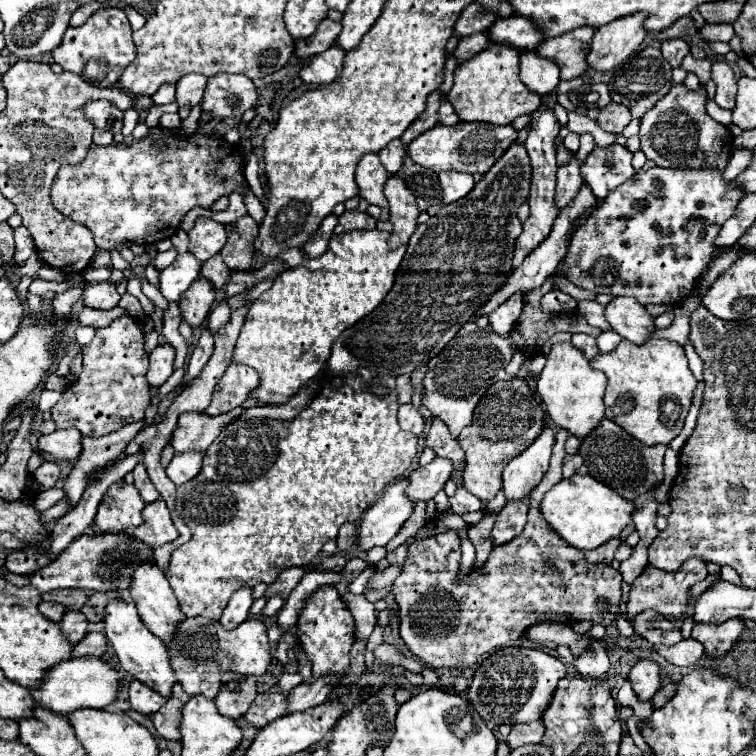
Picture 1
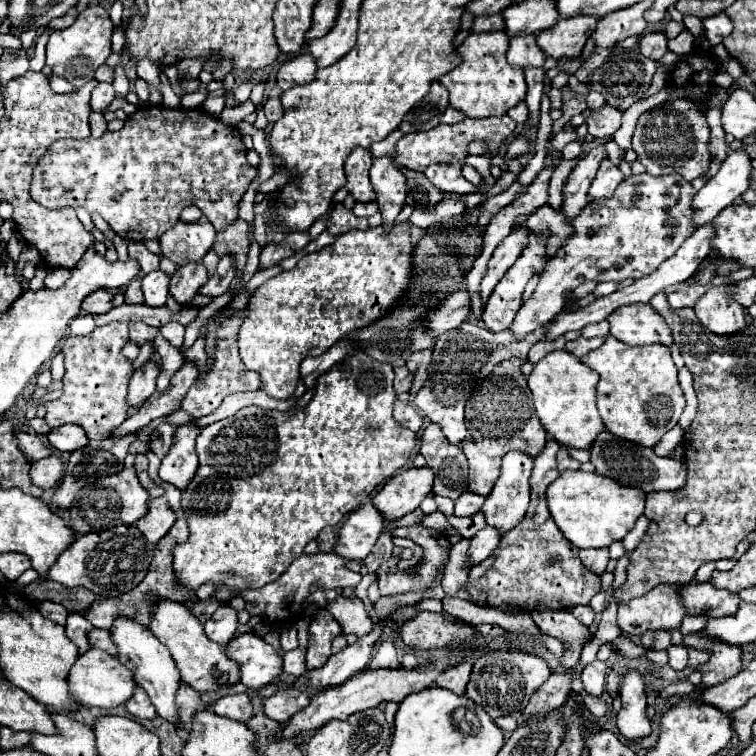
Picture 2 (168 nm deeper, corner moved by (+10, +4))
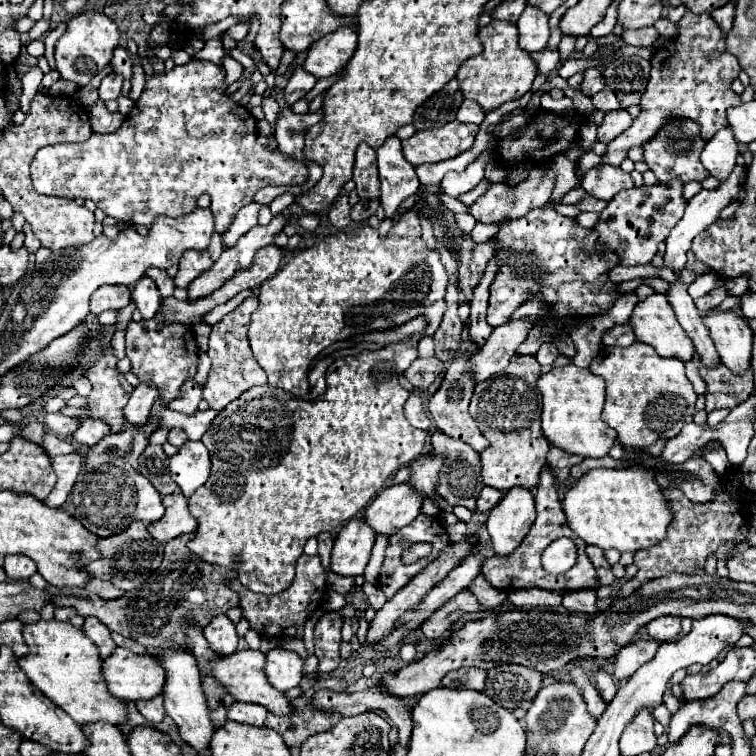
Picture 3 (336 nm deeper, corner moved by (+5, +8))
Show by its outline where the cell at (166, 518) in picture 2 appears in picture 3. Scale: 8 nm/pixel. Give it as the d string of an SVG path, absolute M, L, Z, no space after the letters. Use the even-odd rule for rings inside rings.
M169 494L163 498L165 516L159 522L149 524L149 534L161 544L197 530L197 520L187 508L187 500L181 494Z

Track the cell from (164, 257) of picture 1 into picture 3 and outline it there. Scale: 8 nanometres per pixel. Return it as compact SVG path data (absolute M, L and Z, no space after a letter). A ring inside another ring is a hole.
M147 268L145 276L149 276L149 278L153 278L153 280L155 280L155 284L157 284L157 288L159 288L161 298L169 298L169 296L173 296L175 284L173 284L173 278L169 278L165 270L159 270L159 268Z

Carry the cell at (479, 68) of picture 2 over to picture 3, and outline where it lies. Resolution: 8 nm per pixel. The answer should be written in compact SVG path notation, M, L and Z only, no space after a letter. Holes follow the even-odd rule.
M493 20L491 24L479 30L479 38L481 44L485 46L483 52L461 64L457 72L457 80L465 98L475 100L485 112L491 112L509 100L519 100L531 88L537 76L537 64L529 56L529 52L523 52L519 48L517 44L519 32L517 32L517 24L513 22Z

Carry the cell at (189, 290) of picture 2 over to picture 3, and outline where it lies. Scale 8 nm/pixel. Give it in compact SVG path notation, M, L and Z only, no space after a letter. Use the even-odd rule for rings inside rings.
M187 250L181 260L179 260L179 272L175 276L175 286L177 288L187 288L199 274L203 274L207 268L211 268L213 260L209 258L209 252L197 252L197 250Z

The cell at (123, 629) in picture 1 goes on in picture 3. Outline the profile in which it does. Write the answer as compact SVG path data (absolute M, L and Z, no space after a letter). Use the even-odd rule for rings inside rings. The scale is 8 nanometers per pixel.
M163 652L157 656L161 666L167 670L167 682L163 690L163 700L165 700L165 712L175 720L181 738L193 746L199 754L203 754L209 748L211 736L215 732L215 726L209 718L209 708L207 708L207 698L203 694L203 684L201 684L201 672L197 668L197 660L189 652Z

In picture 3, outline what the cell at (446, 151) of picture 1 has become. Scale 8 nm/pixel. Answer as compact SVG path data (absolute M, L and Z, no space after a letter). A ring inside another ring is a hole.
M453 120L437 130L415 132L409 140L403 142L403 154L413 166L449 160L469 150L477 132L477 124L463 124Z

